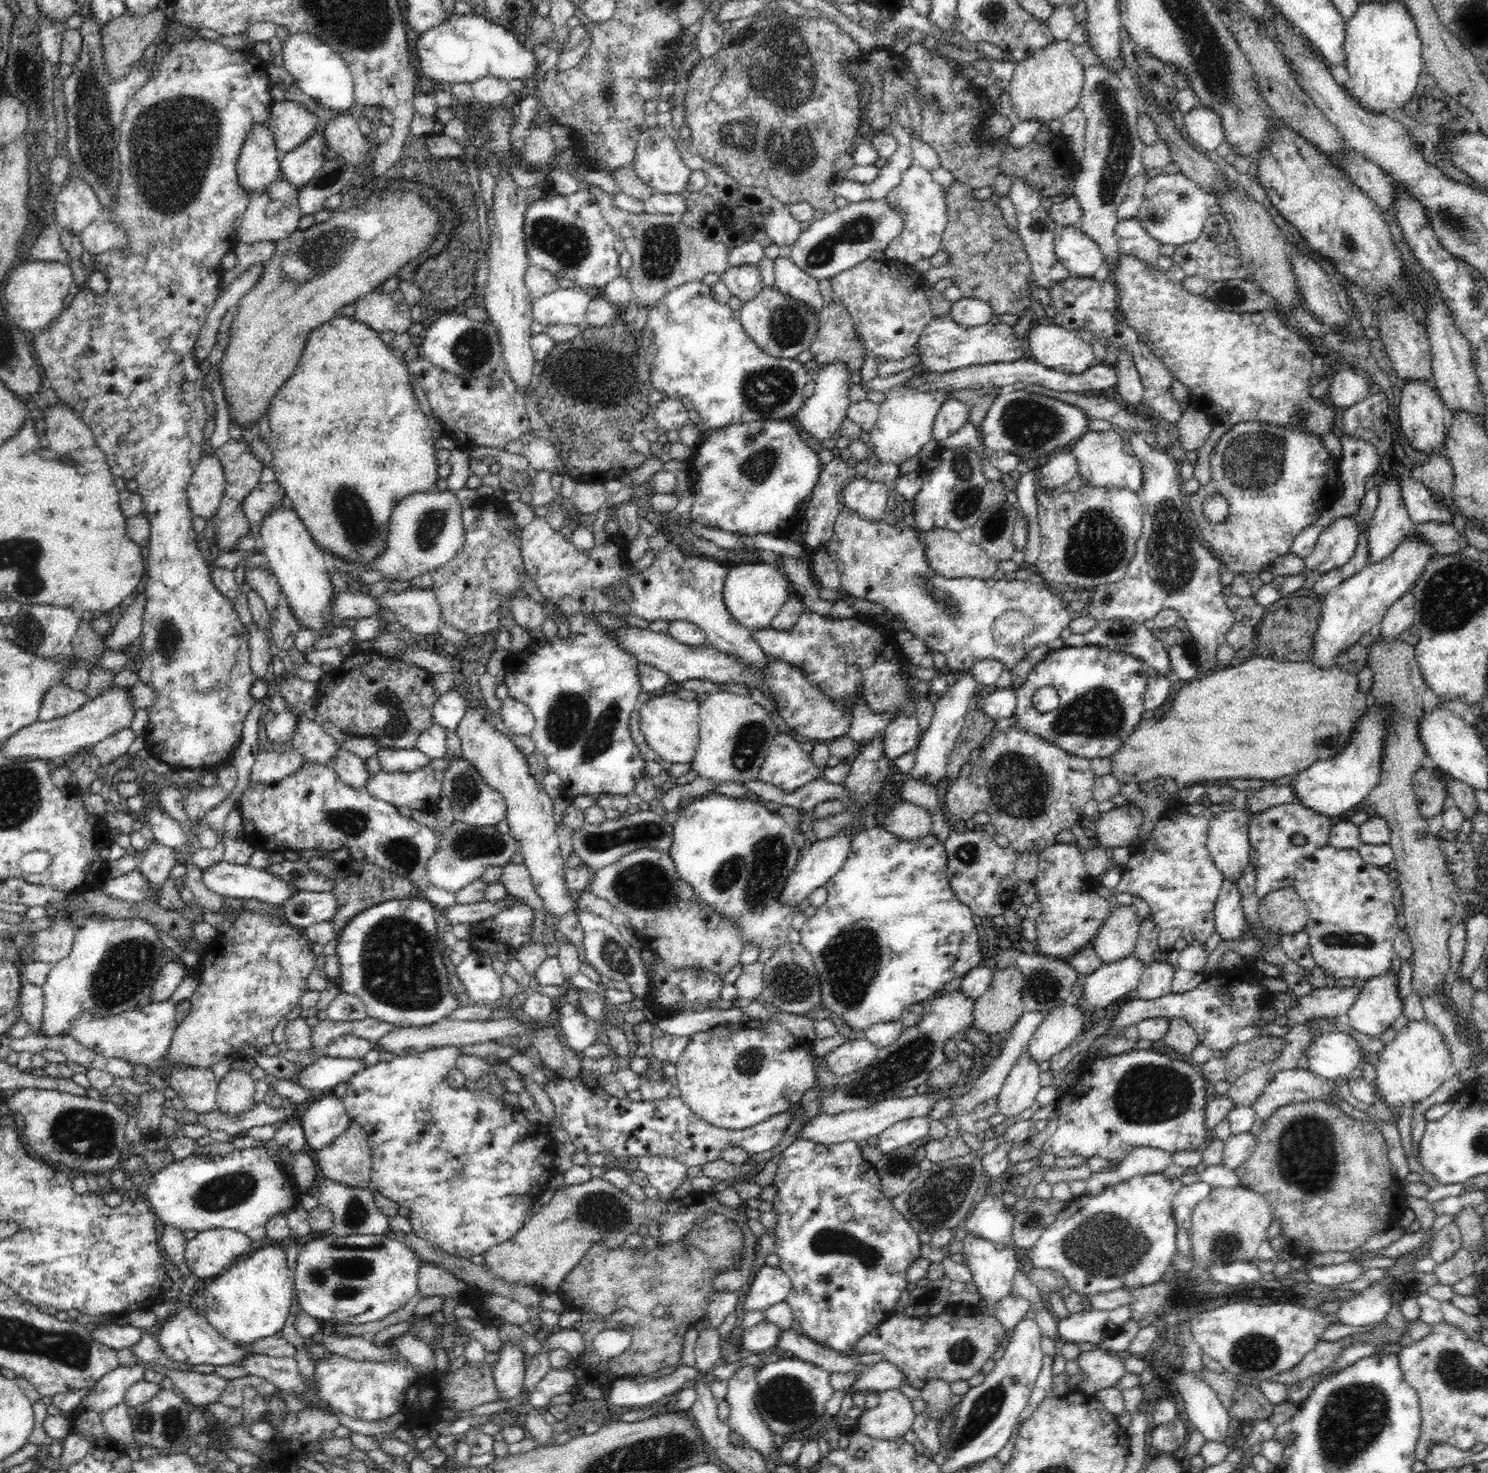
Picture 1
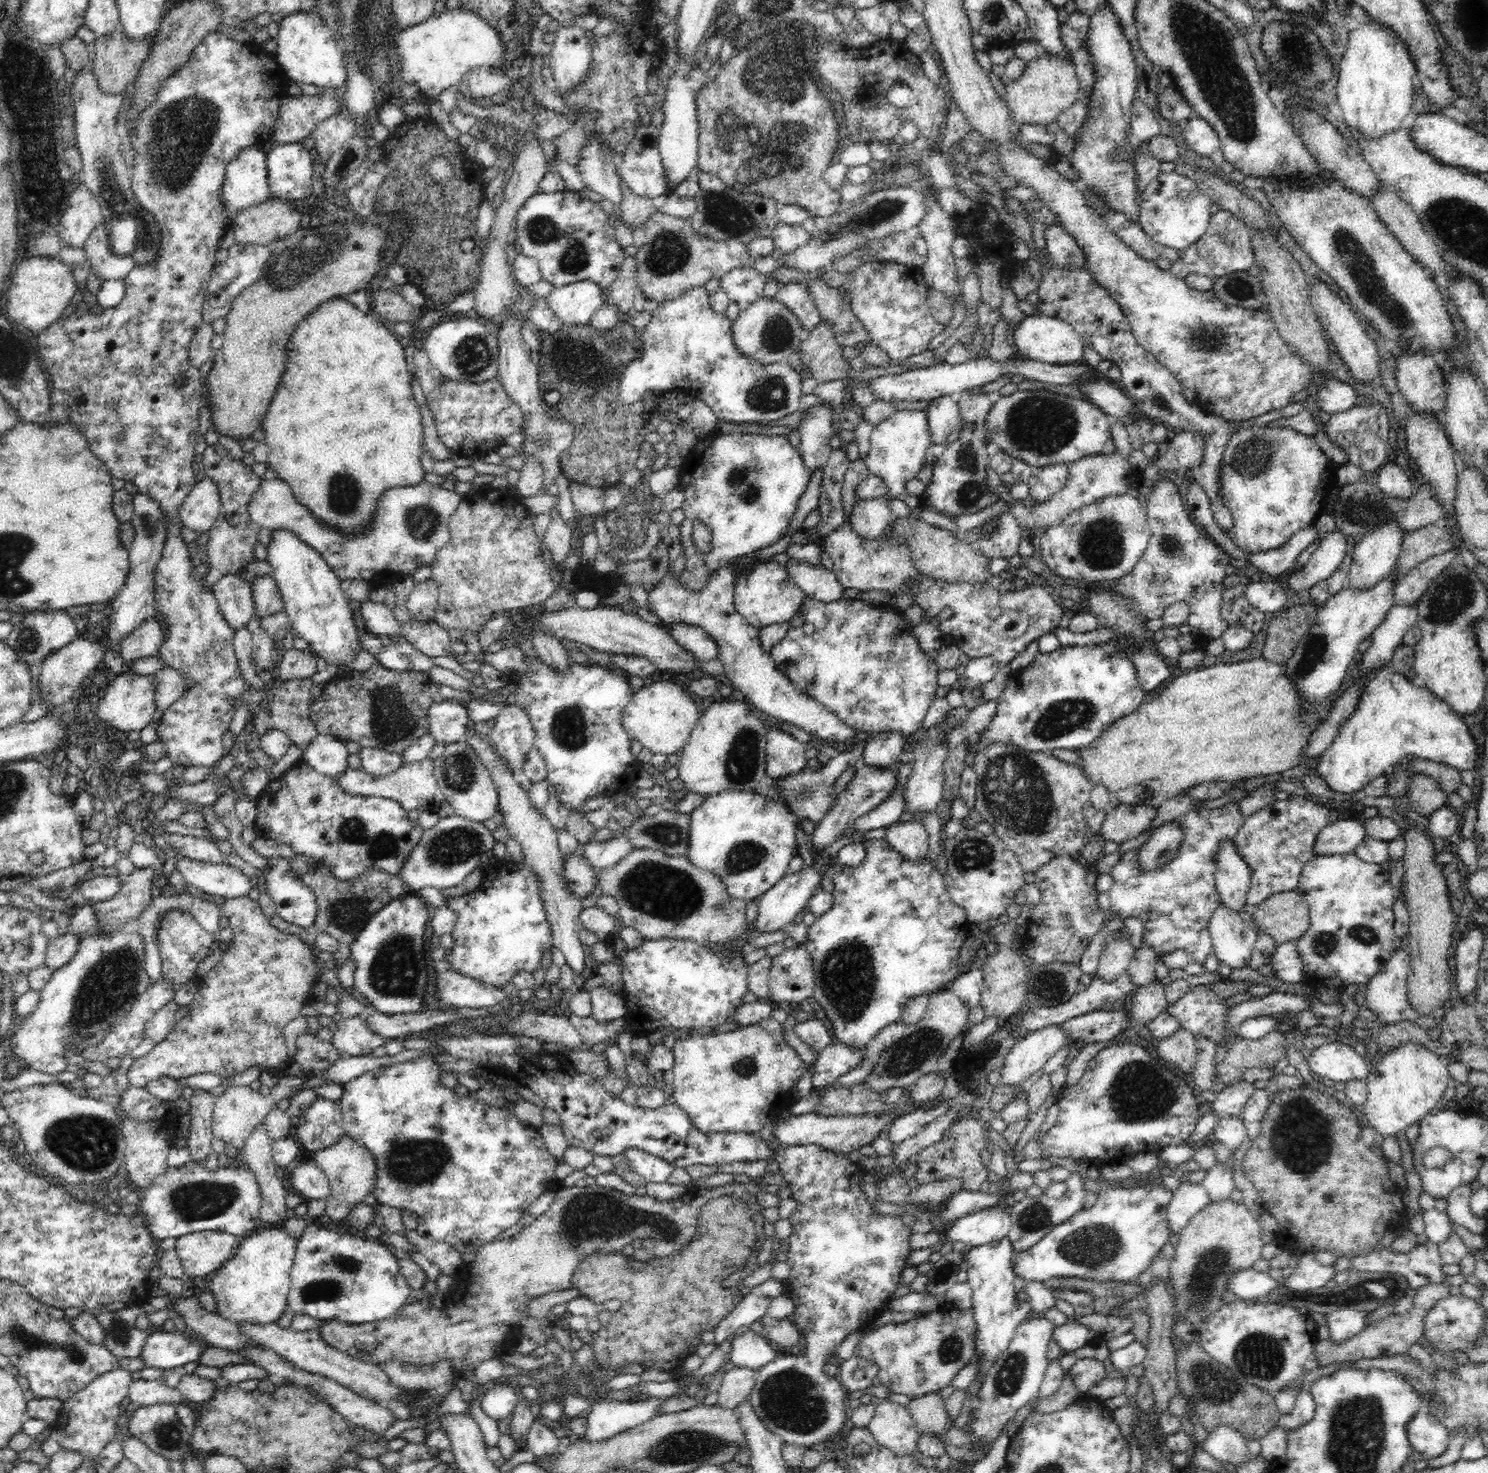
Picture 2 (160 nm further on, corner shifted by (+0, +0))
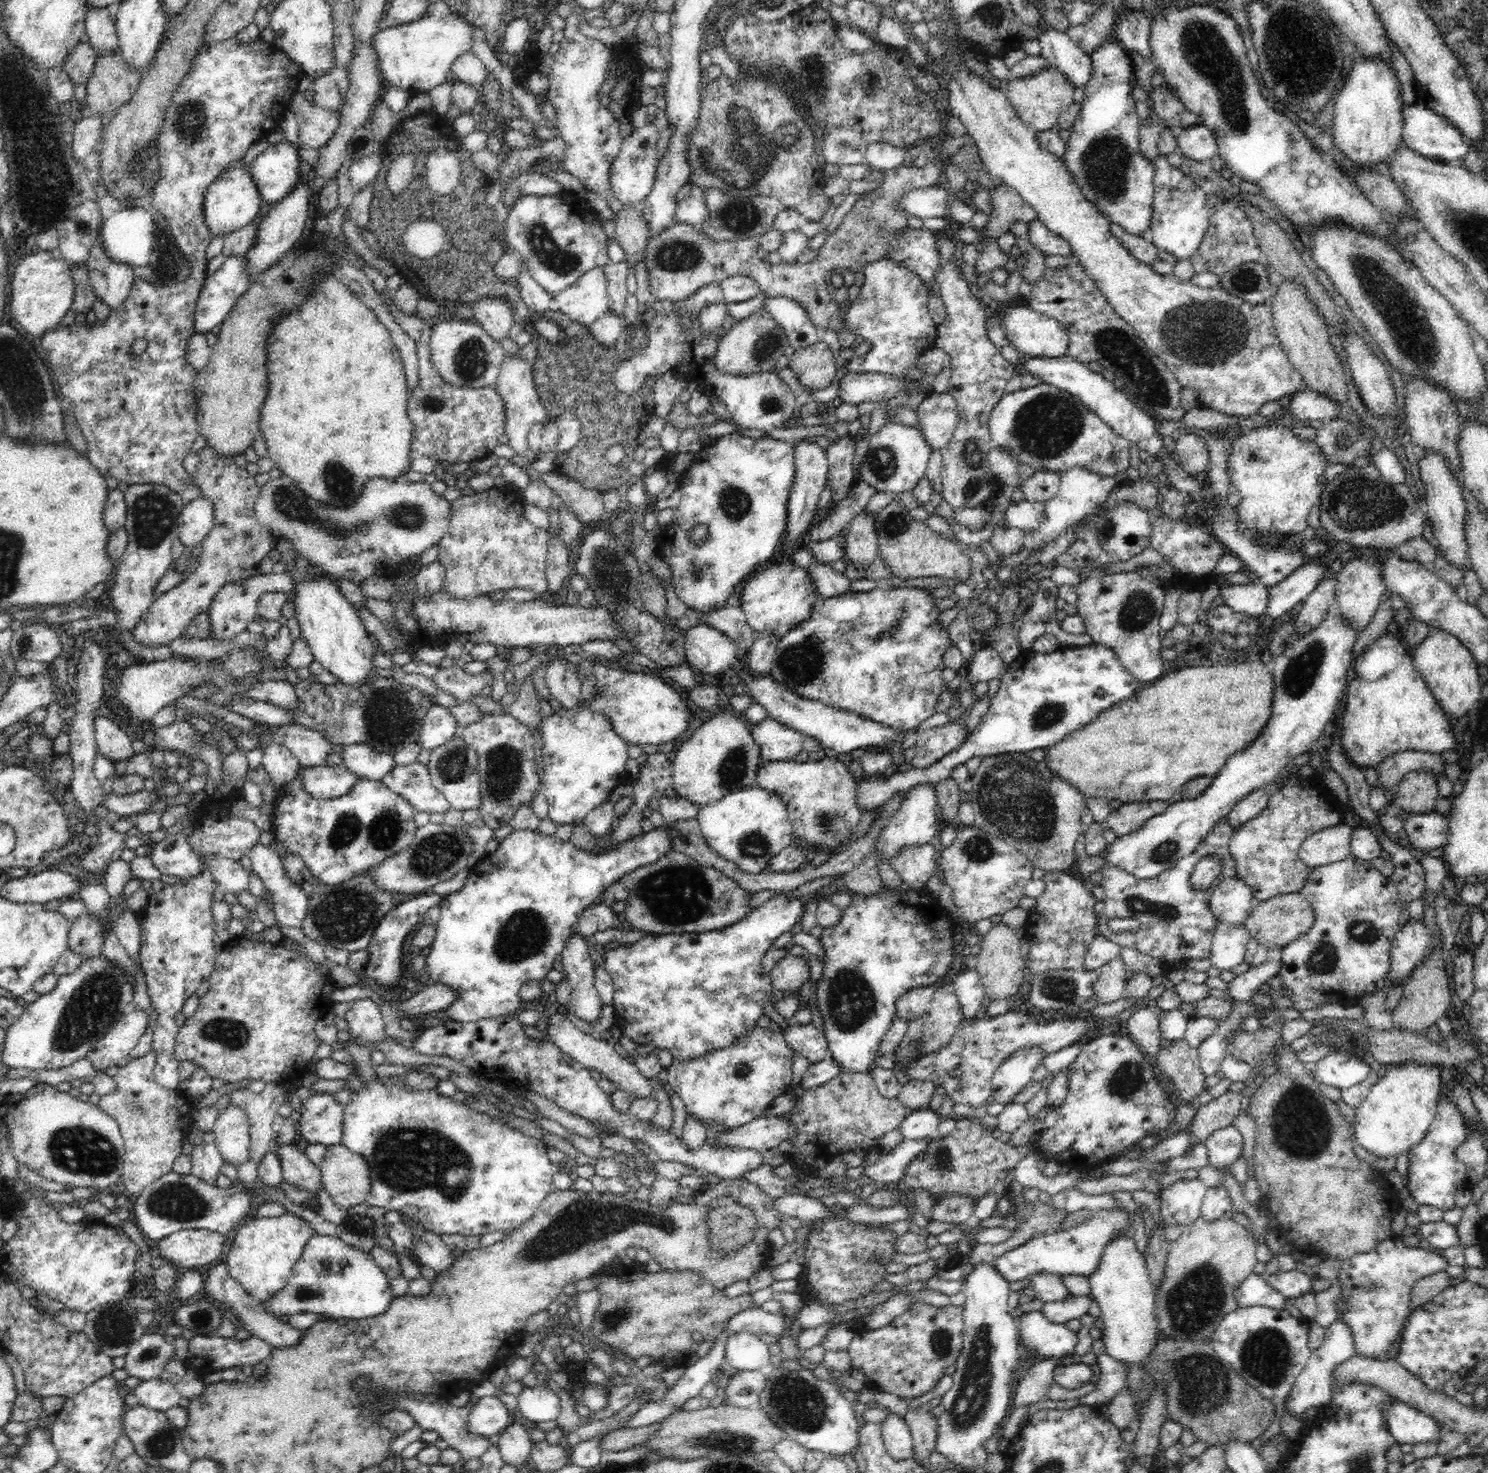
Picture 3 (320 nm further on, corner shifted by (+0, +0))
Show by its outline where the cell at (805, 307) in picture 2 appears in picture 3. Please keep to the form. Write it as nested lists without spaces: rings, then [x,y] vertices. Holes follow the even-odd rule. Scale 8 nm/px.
[[[785,296],[769,297],[765,304],[765,310],[784,329],[788,344],[792,348],[806,348],[820,340],[821,330],[810,320],[805,308],[795,300]]]

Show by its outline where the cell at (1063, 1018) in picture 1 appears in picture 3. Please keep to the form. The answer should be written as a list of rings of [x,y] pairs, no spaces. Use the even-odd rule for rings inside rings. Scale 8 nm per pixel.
[[[1026,1046],[1012,1052],[993,1074],[990,1094],[998,1104],[1012,1104],[1014,1096],[1031,1080],[1031,1075],[1044,1058],[1041,1048]]]

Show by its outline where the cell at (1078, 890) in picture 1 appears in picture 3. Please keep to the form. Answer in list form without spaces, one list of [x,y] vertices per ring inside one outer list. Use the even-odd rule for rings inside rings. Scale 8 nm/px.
[[[1073,869],[1061,872],[1046,872],[1045,892],[1039,896],[1036,905],[1029,911],[1025,924],[1025,955],[1030,974],[1052,969],[1085,970],[1085,955],[1089,945],[1098,936],[1098,918],[1092,894],[1085,887],[1083,878]]]

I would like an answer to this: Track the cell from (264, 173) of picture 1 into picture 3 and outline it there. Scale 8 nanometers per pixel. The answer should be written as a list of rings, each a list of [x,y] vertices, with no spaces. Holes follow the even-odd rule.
[[[242,159],[236,160],[210,186],[204,195],[203,217],[212,236],[226,236],[250,224],[260,212],[262,197],[252,178],[251,172],[242,166]]]

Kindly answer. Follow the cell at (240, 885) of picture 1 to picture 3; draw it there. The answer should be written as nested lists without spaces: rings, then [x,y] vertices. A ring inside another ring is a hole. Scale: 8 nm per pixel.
[[[183,833],[166,835],[160,842],[149,847],[152,864],[162,875],[190,880],[202,872],[201,858],[192,850]]]

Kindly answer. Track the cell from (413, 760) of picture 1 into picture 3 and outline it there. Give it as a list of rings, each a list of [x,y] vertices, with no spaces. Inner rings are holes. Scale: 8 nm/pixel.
[[[367,744],[343,746],[341,765],[358,777],[368,780],[382,780],[394,768],[393,755],[378,752]]]

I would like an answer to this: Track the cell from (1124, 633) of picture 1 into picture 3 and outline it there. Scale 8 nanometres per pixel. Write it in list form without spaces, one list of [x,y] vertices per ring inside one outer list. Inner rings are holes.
[[[1042,578],[1038,590],[1033,593],[1028,610],[1020,617],[1016,625],[1021,652],[1031,650],[1037,636],[1052,633],[1058,637],[1063,647],[1087,647],[1094,644],[1086,634],[1068,634],[1056,619],[1056,598],[1059,597],[1059,586],[1049,578]]]

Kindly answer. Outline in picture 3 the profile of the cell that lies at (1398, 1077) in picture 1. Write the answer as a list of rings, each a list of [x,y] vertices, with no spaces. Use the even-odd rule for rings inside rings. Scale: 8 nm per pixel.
[[[1409,1061],[1387,1068],[1385,1075],[1370,1088],[1353,1119],[1354,1140],[1371,1154],[1372,1161],[1396,1159],[1416,1146],[1428,1134],[1435,1118],[1439,1094],[1445,1090],[1438,1065]]]

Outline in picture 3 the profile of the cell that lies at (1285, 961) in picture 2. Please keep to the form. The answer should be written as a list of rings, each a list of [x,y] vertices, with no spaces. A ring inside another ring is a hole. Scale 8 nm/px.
[[[1274,952],[1265,963],[1250,967],[1247,972],[1236,975],[1234,979],[1230,980],[1225,988],[1226,994],[1235,1000],[1250,1001],[1253,992],[1268,979],[1277,976],[1280,968],[1282,968],[1282,963]]]

